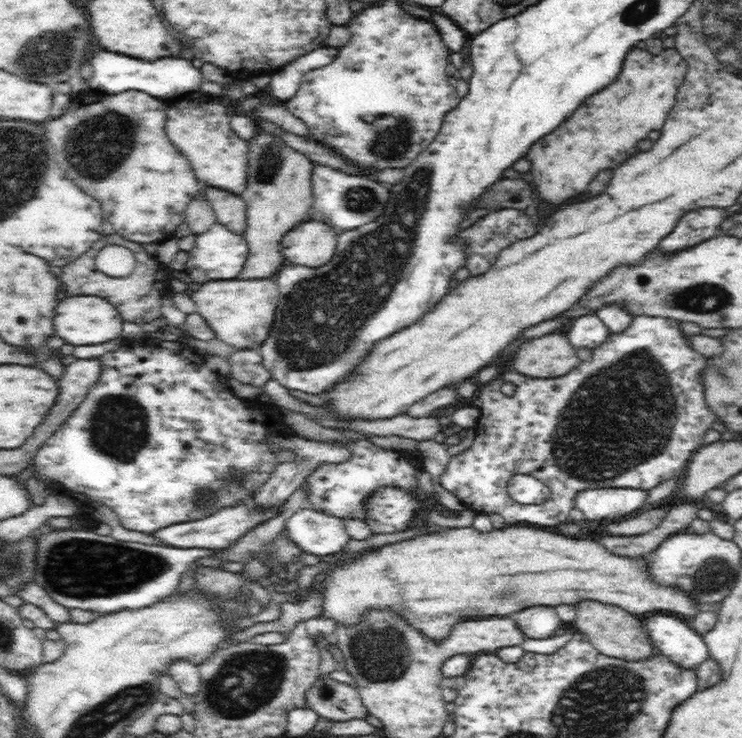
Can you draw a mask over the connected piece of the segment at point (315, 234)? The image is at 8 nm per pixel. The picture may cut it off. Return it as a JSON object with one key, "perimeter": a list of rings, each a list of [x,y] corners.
{"perimeter":[[[304,222],[284,236],[282,254],[290,262],[305,267],[326,264],[336,253],[337,235],[326,224]]]}

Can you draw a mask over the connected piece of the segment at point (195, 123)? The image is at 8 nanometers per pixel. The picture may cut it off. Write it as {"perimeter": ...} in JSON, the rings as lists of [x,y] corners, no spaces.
{"perimeter":[[[181,97],[168,103],[165,128],[170,142],[190,160],[198,180],[206,182],[205,186],[239,195],[247,185],[249,145],[232,130],[231,118],[224,100],[211,98],[208,102],[192,104],[192,100],[182,100]]]}

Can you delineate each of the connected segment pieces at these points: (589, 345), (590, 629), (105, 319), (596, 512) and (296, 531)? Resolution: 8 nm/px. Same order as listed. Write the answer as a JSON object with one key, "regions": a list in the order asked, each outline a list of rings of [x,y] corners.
{"regions":[[[[598,315],[580,316],[567,323],[564,331],[567,339],[574,346],[574,351],[599,348],[606,342],[610,332]]],[[[584,600],[575,609],[576,616],[572,623],[577,626],[580,633],[588,637],[600,654],[627,662],[649,660],[657,654],[652,641],[645,634],[642,622],[636,616],[628,612],[620,612],[621,608],[601,604],[595,600]]],[[[76,296],[76,300],[60,300],[54,312],[56,336],[72,346],[102,344],[116,340],[122,334],[124,320],[120,313],[107,300],[96,300],[94,296]]],[[[594,488],[576,494],[574,502],[588,520],[618,518],[636,512],[646,502],[647,492],[632,488]]],[[[301,508],[286,520],[284,535],[300,549],[316,556],[342,552],[350,536],[341,518],[314,508]]]]}

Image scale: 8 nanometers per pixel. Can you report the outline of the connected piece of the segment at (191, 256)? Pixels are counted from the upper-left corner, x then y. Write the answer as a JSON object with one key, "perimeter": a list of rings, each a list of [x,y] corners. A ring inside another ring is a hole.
{"perimeter":[[[217,222],[210,226],[206,232],[197,235],[194,247],[187,253],[188,260],[184,271],[192,282],[232,280],[232,278],[236,278],[236,272],[240,272],[240,268],[244,268],[244,260],[248,256],[248,246],[242,236],[234,234],[231,229]]]}

